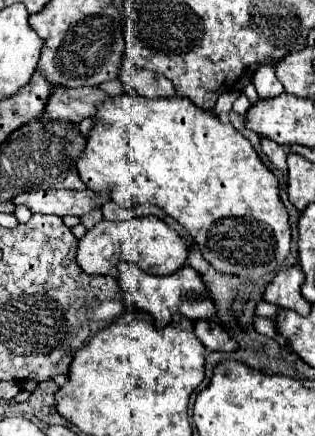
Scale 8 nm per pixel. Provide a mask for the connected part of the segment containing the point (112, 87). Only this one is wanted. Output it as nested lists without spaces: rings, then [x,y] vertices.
[[[113,80],[113,82],[105,82],[105,84],[101,84],[99,86],[103,92],[107,92],[109,96],[121,96],[121,94],[125,94],[127,90],[125,90],[125,86],[121,84],[121,80]]]

